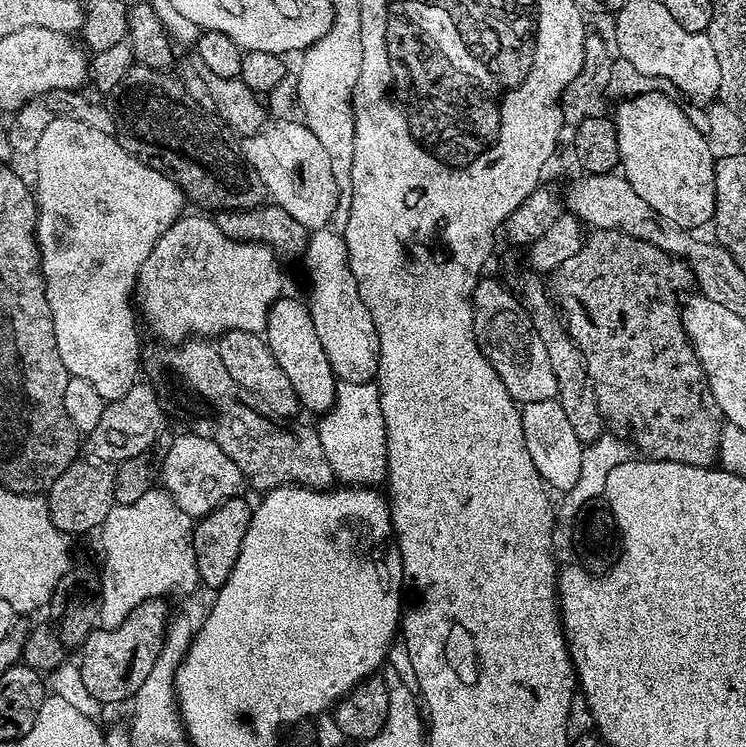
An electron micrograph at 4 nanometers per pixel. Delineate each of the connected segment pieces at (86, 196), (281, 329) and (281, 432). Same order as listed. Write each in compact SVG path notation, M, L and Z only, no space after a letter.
M70 118L56 119L46 126L46 130L38 140L35 154L38 158L38 184L34 189L37 215L36 242L40 245L40 270L44 273L44 289L54 322L54 338L58 342L58 358L62 358L62 366L66 366L69 377L86 378L86 382L90 382L94 390L98 390L98 394L104 401L111 402L122 398L122 394L126 394L126 390L130 390L130 386L138 380L136 371L140 368L140 336L136 333L138 312L133 300L140 268L146 262L146 258L150 258L150 250L154 250L158 238L162 238L162 234L166 234L168 227L175 220L180 219L185 211L186 197L173 180L166 179L161 172L152 171L147 164L138 162L138 158L122 150L115 135L94 130L93 127L86 126L84 122L71 121Z
M281 295L272 303L268 312L268 321L264 327L263 337L268 341L274 362L282 366L286 378L290 378L290 386L294 386L294 394L298 398L301 409L306 413L323 414L332 408L336 401L336 385L338 383L322 344L314 332L314 325L308 313L308 306L303 299Z
M184 338L171 346L164 346L156 356L156 361L148 368L147 379L156 390L156 395L169 409L172 408L189 424L195 435L206 438L242 470L245 481L257 488L260 494L269 492L272 488L286 488L299 486L301 488L319 488L328 490L333 487L334 477L332 467L326 458L326 450L322 450L322 442L318 438L315 427L288 428L287 423L273 418L263 411L257 410L251 403L243 404L240 401L242 390L218 354L215 343L204 338Z

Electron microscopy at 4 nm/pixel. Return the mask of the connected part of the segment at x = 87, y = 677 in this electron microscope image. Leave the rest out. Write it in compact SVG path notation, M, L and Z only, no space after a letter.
M163 599L142 602L117 628L97 627L87 636L78 649L78 665L83 685L90 690L94 698L104 706L131 701L132 697L146 682L154 662L162 650L164 633L168 630L170 608Z

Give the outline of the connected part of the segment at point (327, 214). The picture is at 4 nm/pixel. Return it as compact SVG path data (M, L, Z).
M297 119L267 121L254 135L245 136L239 143L239 151L249 169L259 178L271 201L286 210L296 222L309 230L327 227L335 217L337 208L337 182L331 173L330 158L318 138Z

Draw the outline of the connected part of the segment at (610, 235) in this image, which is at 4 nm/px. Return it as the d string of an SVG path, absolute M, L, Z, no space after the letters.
M617 228L589 231L578 254L566 258L546 280L547 291L565 328L578 350L582 350L607 431L627 441L633 449L641 448L645 457L710 468L720 455L721 432L726 421L704 377L696 349L680 322L682 308L679 303L676 305L676 295L687 293L693 284L692 269L683 260L667 256L649 240L639 240Z

